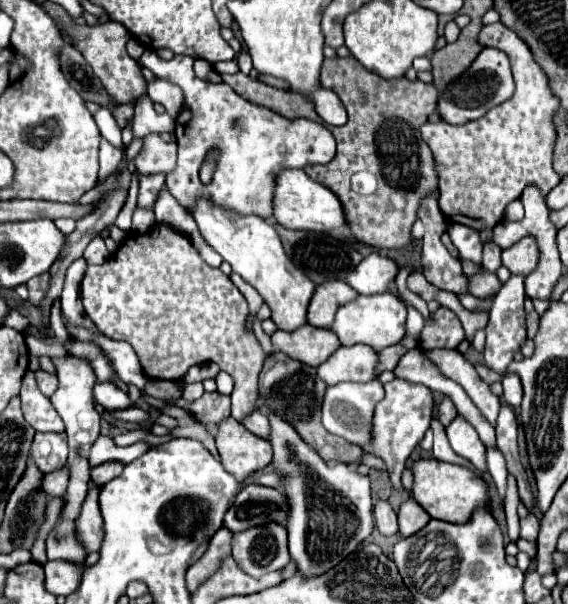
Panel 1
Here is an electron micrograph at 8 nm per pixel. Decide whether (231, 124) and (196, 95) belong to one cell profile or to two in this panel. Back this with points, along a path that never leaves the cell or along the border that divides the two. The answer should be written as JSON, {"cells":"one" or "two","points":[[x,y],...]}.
{"cells":"one","points":[[220,124]]}

